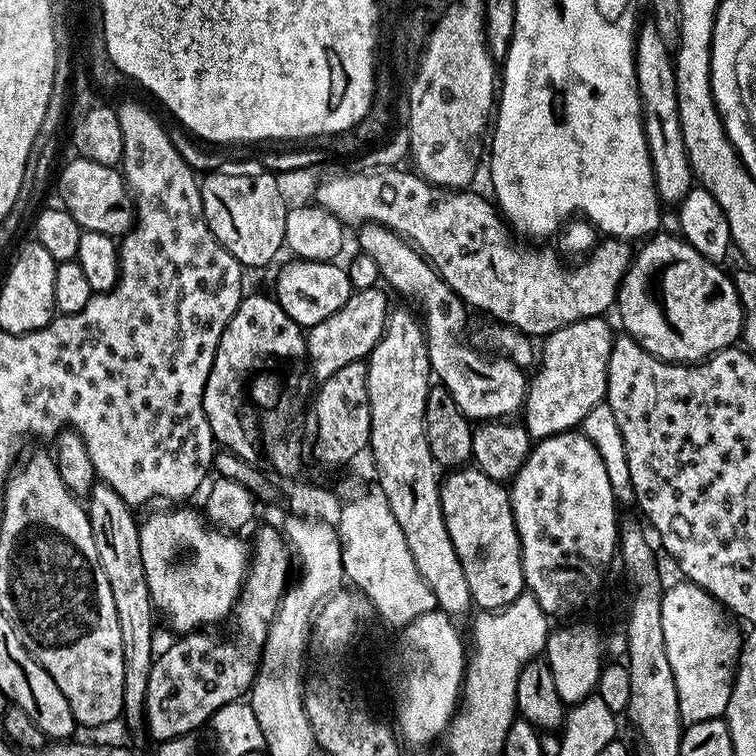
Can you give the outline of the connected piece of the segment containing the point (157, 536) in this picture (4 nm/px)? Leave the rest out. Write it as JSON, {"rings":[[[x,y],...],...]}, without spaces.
{"rings":[[[168,506],[165,512],[152,512],[149,514],[145,520],[141,519],[139,521],[140,527],[140,553],[142,554],[142,570],[146,574],[146,586],[150,592],[150,598],[152,599],[153,609],[157,613],[160,612],[162,615],[168,619],[168,624],[170,627],[176,631],[176,634],[187,634],[189,632],[194,632],[203,629],[205,626],[212,626],[208,624],[216,624],[219,620],[224,620],[233,615],[234,609],[239,601],[240,593],[244,587],[245,579],[248,575],[248,566],[250,563],[250,548],[243,544],[239,539],[239,535],[223,531],[215,526],[210,526],[209,521],[205,519],[203,515],[200,516],[192,508],[184,508],[188,506]]]}

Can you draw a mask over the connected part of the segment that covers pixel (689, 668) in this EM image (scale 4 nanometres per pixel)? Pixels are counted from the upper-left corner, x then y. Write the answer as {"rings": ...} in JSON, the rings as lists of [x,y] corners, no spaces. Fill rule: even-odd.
{"rings":[[[685,583],[682,590],[662,595],[662,638],[666,638],[666,658],[674,670],[678,710],[685,725],[718,720],[727,713],[742,643],[742,632],[727,619],[716,599],[696,584]]]}

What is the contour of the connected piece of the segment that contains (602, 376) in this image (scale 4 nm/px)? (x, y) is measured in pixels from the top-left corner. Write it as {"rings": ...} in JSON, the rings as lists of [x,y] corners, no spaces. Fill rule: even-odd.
{"rings":[[[591,316],[573,324],[563,324],[543,337],[538,352],[538,367],[531,373],[522,409],[523,426],[533,441],[539,442],[554,434],[579,429],[586,414],[590,414],[594,406],[605,403],[614,339],[614,331],[606,321]]]}

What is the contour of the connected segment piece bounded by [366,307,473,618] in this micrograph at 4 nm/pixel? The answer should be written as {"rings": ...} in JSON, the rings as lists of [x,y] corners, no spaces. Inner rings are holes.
{"rings":[[[393,307],[388,313],[382,338],[367,356],[368,393],[370,394],[370,453],[376,459],[376,476],[378,485],[386,494],[386,502],[394,514],[395,521],[405,534],[411,557],[418,568],[418,573],[425,579],[426,585],[433,591],[436,607],[453,618],[459,618],[467,608],[473,607],[470,585],[466,582],[466,570],[458,562],[458,550],[450,542],[450,530],[446,530],[446,518],[442,514],[440,501],[441,473],[436,459],[430,454],[426,442],[426,398],[433,375],[432,363],[428,357],[428,340],[424,337],[421,317],[411,307]]]}

